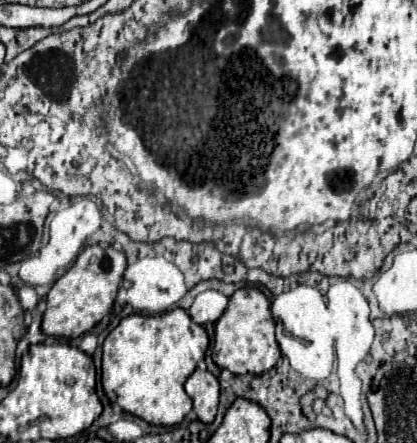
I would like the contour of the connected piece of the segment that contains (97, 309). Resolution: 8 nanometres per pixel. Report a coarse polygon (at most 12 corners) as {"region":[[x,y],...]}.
{"region":[[87,246],[53,284],[41,330],[77,338],[113,308],[127,258]]}

